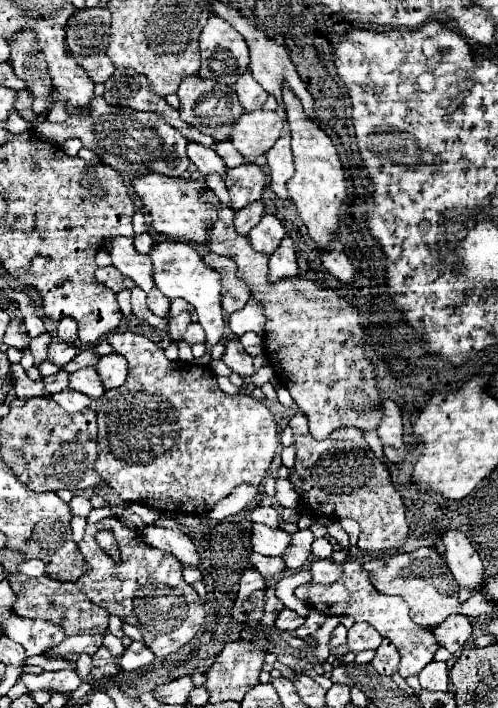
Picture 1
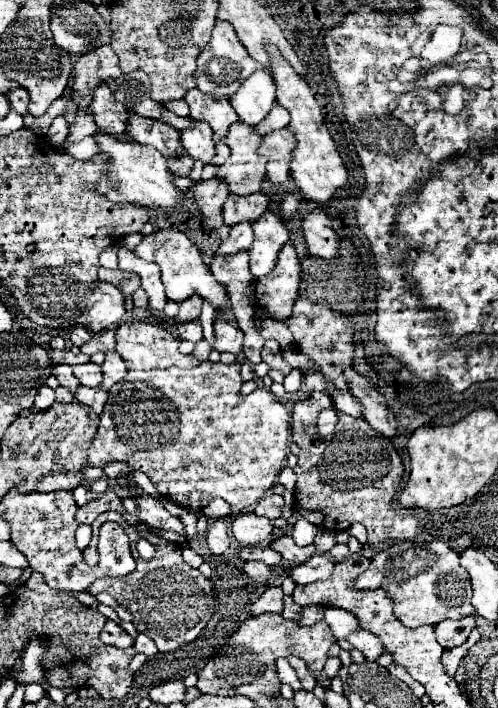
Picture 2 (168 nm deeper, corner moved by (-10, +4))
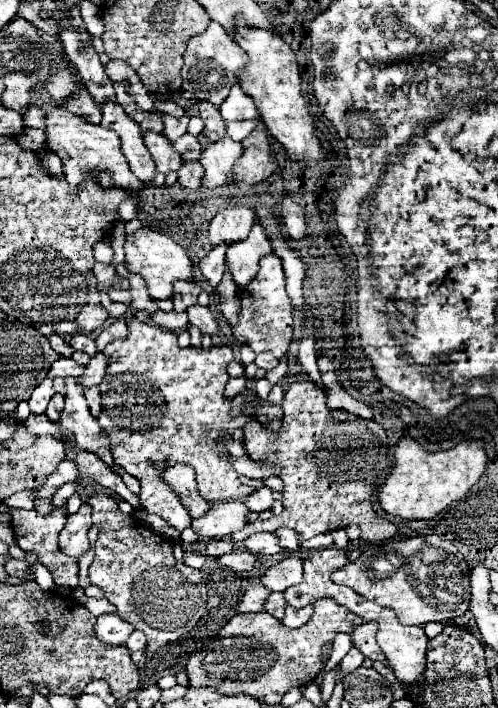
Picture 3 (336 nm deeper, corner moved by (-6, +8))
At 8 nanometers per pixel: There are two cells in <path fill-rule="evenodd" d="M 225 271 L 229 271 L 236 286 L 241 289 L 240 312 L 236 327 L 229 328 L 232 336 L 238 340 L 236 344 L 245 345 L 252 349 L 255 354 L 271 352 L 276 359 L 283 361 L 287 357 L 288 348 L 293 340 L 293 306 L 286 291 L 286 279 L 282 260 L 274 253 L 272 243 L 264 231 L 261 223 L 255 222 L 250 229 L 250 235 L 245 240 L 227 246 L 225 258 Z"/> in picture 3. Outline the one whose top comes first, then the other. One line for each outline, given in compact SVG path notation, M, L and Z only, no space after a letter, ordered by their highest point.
M255 222L248 238L227 246L225 271L229 271L236 286L244 289L256 277L260 258L270 253L274 253L272 243L263 225Z
M276 253L260 258L256 277L244 289L241 289L240 312L236 327L229 328L232 336L238 340L236 344L245 345L255 354L271 352L276 359L283 361L287 357L288 348L293 340L293 306L286 291L286 279L282 260Z

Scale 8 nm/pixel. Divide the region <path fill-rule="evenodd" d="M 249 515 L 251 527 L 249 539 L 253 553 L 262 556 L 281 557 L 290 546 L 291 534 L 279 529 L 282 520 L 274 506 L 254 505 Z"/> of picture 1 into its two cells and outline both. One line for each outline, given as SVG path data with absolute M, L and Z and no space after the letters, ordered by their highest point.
M254 505L251 511L248 517L251 523L261 523L270 528L279 528L278 526L282 522L280 512L274 506Z
M251 523L249 539L253 553L262 556L281 557L290 546L291 534L266 524Z

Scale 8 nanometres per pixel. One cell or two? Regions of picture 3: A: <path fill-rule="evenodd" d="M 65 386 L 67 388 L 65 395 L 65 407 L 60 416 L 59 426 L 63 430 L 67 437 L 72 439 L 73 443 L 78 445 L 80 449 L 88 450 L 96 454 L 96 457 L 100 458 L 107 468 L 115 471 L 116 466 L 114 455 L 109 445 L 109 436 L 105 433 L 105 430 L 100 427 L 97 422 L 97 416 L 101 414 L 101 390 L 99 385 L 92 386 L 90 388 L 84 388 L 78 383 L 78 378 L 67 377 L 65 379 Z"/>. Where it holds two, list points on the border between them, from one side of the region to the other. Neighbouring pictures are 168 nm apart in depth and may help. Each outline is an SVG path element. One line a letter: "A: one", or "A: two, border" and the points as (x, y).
A: two, border (85, 388), (83, 396), (89, 411), (96, 417)

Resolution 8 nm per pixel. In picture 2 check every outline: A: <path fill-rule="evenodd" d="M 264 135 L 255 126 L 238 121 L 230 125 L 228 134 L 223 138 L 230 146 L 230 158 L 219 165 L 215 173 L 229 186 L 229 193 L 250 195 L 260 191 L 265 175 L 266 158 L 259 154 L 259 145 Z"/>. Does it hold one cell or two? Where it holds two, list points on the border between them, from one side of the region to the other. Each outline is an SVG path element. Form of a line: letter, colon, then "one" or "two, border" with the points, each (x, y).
A: one

